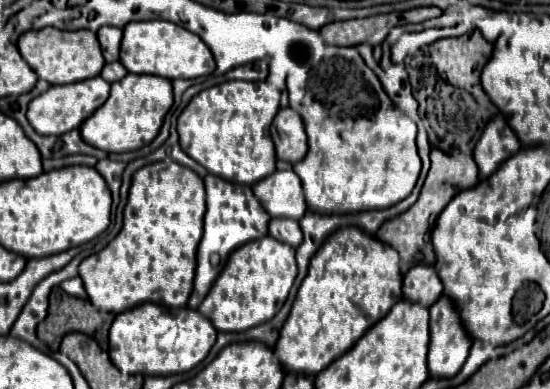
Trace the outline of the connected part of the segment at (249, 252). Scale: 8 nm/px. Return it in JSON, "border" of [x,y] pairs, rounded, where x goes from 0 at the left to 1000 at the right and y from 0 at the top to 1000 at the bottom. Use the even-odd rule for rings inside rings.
{"border":[[[495,607],[444,627],[444,638],[433,638],[422,653],[415,689],[407,689],[400,720],[393,720],[393,730],[382,740],[360,802],[375,812],[396,853],[444,853],[502,812],[502,802],[524,766],[538,704],[542,689],[535,638],[527,638],[524,627],[495,617]]]}

